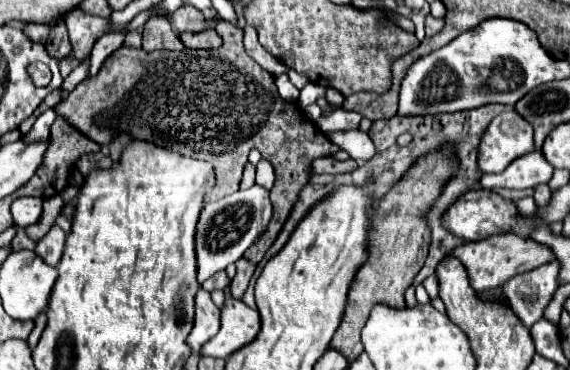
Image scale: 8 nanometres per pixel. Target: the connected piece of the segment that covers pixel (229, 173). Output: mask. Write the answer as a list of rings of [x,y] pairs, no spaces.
[[[219,21],[217,33],[223,35],[223,45],[215,51],[145,53],[143,49],[119,47],[107,57],[95,77],[83,79],[55,109],[57,115],[65,117],[87,137],[93,137],[99,145],[109,145],[117,135],[127,133],[135,141],[165,149],[173,147],[181,155],[207,159],[215,169],[215,199],[237,191],[249,151],[253,147],[259,149],[261,157],[273,165],[277,179],[271,191],[275,209],[269,229],[243,255],[257,265],[281,233],[293,203],[297,203],[301,189],[311,179],[313,159],[335,155],[339,147],[307,119],[299,101],[281,99],[275,77],[245,55],[243,29]]]

